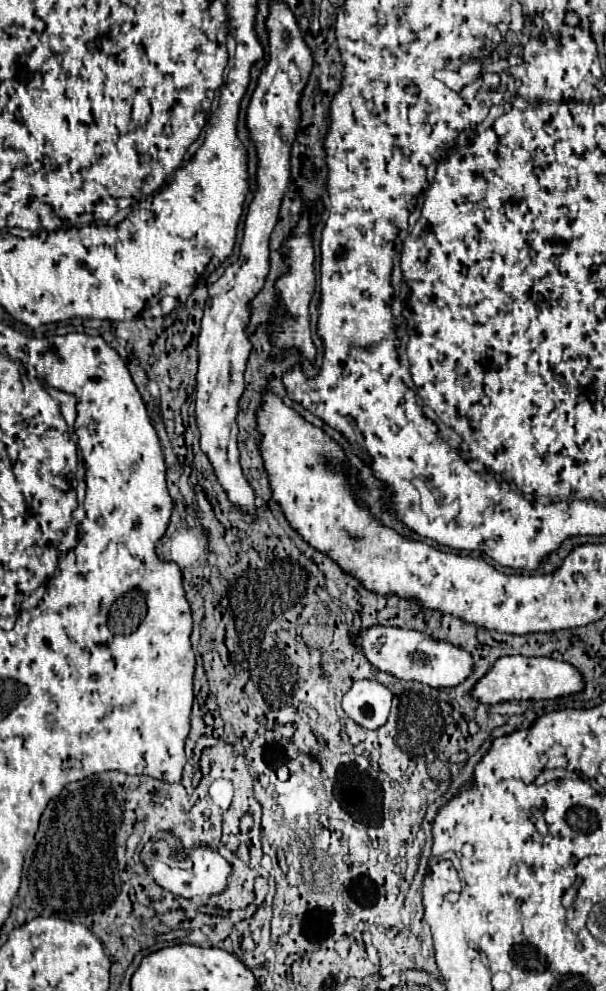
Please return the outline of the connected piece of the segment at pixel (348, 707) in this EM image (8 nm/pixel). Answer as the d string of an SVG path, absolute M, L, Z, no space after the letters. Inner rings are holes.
M362 679L342 699L344 713L364 729L378 729L390 713L392 693L374 679Z

